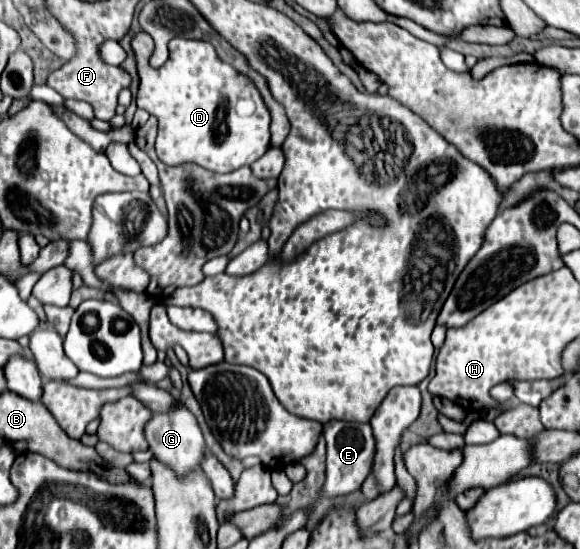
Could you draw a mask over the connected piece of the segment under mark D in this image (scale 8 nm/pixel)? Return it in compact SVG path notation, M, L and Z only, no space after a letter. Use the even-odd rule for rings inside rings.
M145 31L133 35L131 47L141 79L135 101L139 109L145 109L159 121L155 149L165 165L195 163L213 173L229 173L257 161L269 149L271 117L259 91L245 75L223 63L213 45L175 37L169 43L169 59L161 69L147 65L153 45Z

